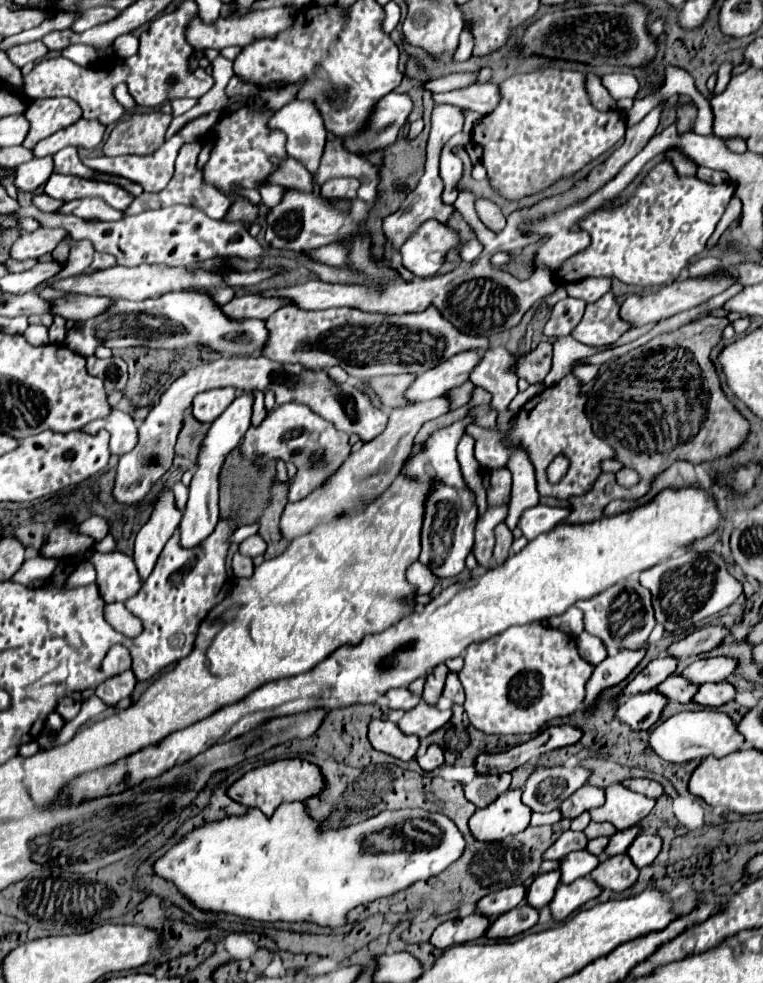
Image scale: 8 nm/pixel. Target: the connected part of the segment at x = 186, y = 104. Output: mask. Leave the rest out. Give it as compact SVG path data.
M181 98L181 100L173 100L171 102L171 108L173 108L173 116L179 116L179 114L185 114L189 108L193 108L197 104L197 100L191 100L191 98Z

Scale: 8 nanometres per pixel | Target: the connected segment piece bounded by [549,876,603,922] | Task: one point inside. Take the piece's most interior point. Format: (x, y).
(569, 897)

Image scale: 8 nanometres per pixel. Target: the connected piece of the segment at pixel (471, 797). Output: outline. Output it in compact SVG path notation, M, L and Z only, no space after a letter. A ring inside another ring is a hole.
M511 774L501 776L475 776L473 782L465 784L465 798L475 804L477 808L483 808L491 804L499 794L507 792L511 784Z

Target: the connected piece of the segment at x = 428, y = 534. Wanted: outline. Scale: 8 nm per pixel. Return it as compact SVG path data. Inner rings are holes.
M465 416L463 420L437 430L427 440L423 450L417 452L407 462L409 476L417 480L427 480L433 488L433 492L429 494L427 506L425 506L425 522L423 522L423 532L421 532L423 550L421 550L419 562L425 564L439 578L453 578L463 572L465 558L473 546L473 522L479 516L475 494L467 488L461 476L461 470L459 470L459 462L455 458L455 448L459 444L459 438L465 434L465 428L469 424L473 424L473 416Z

